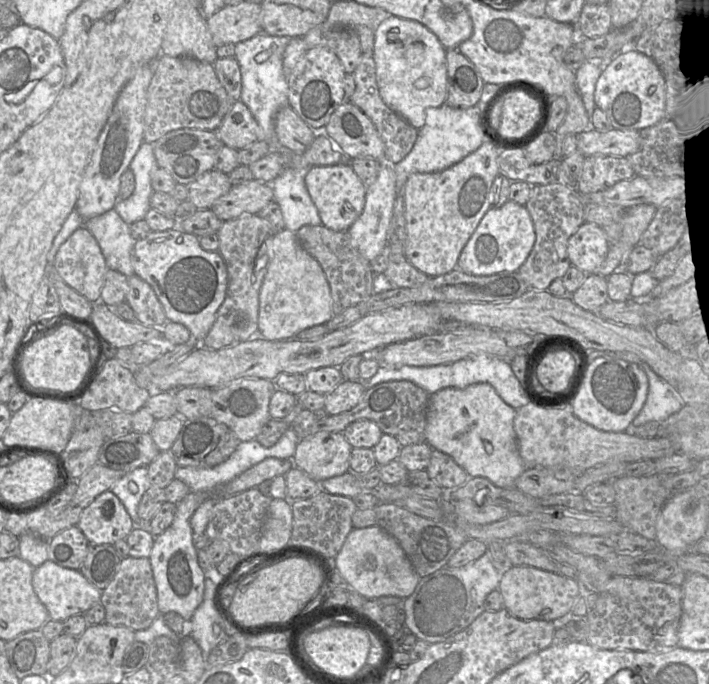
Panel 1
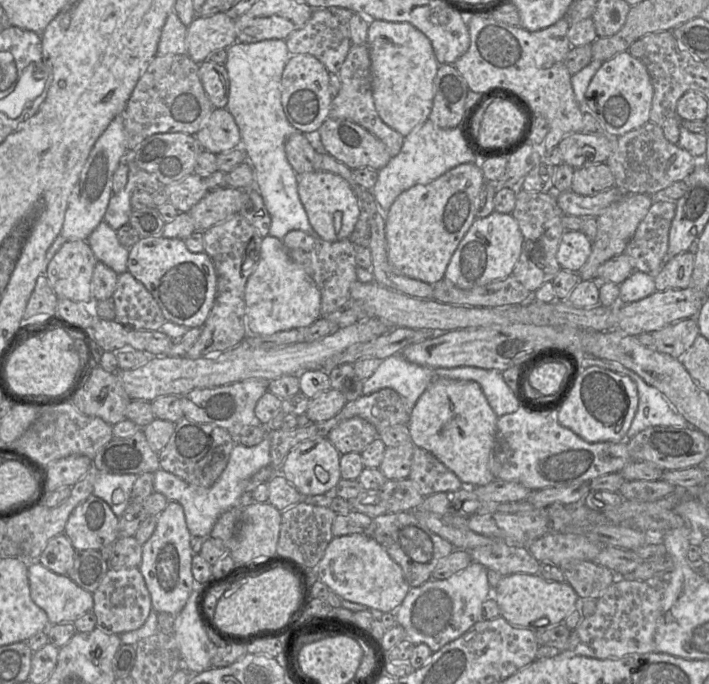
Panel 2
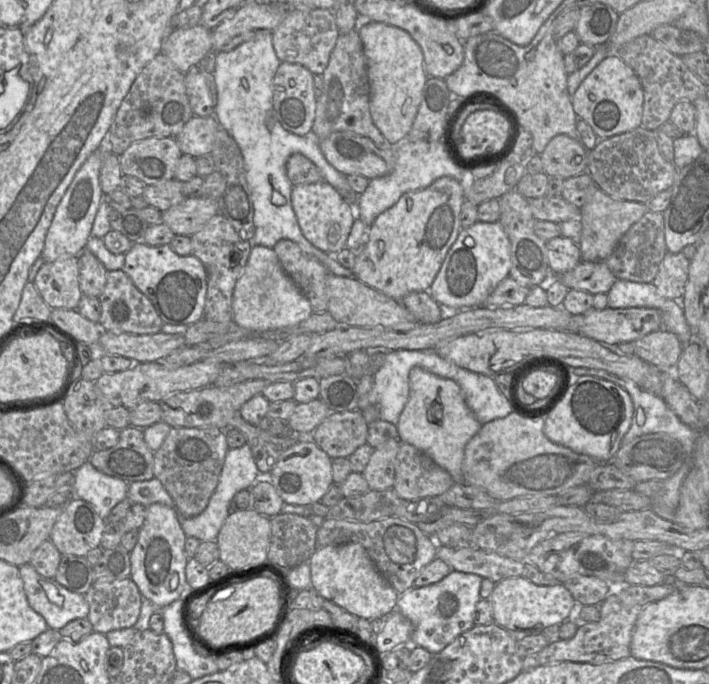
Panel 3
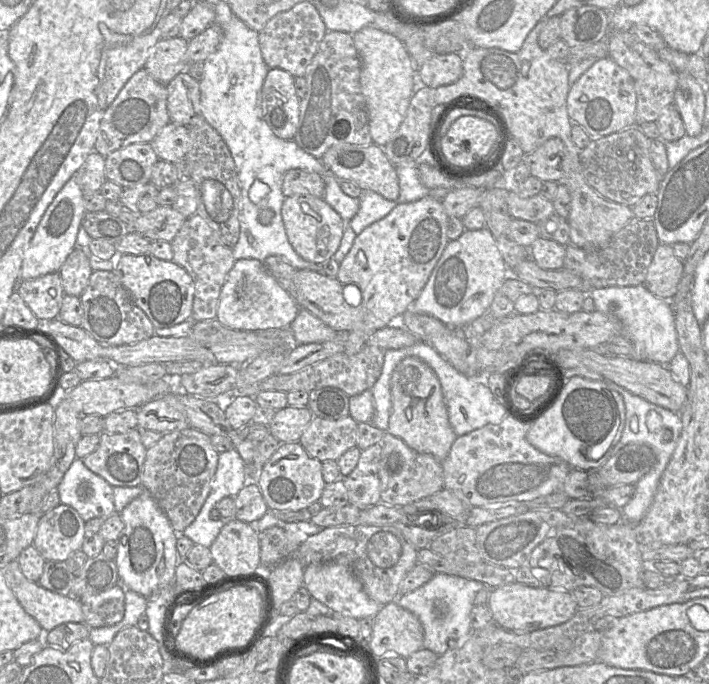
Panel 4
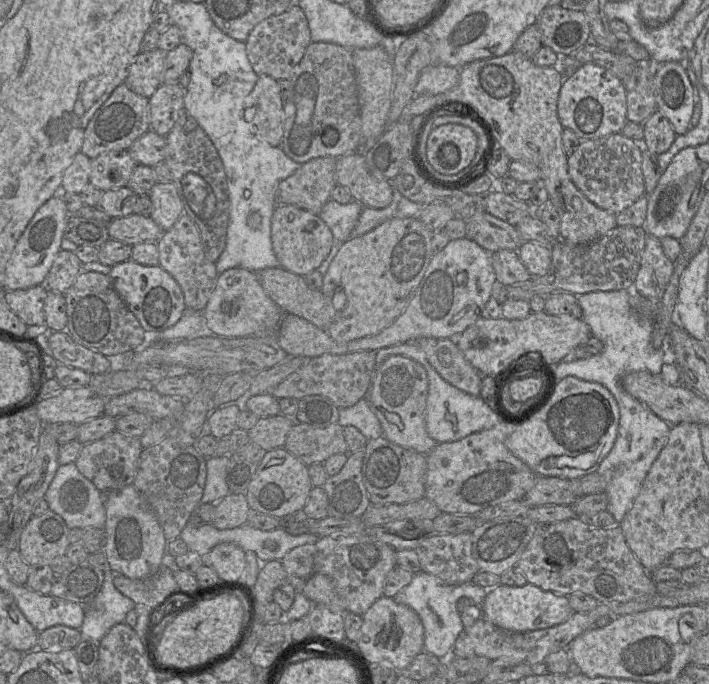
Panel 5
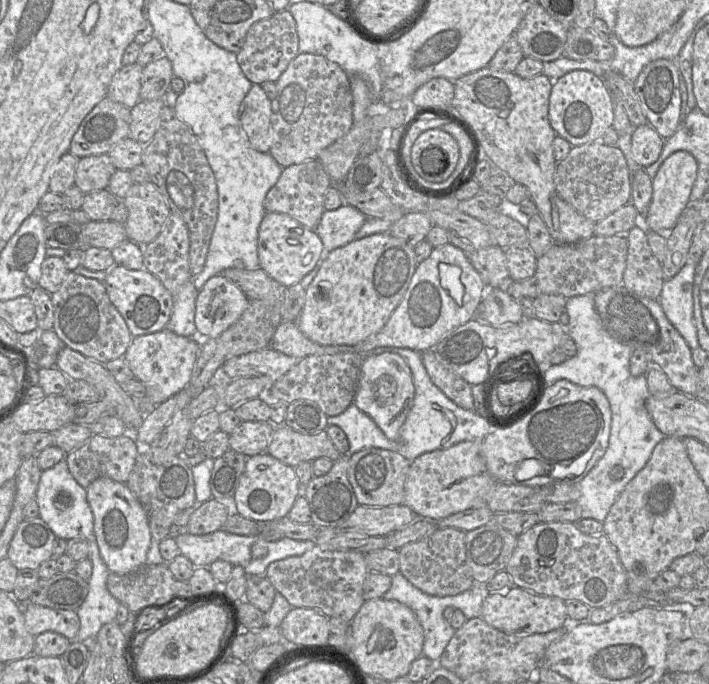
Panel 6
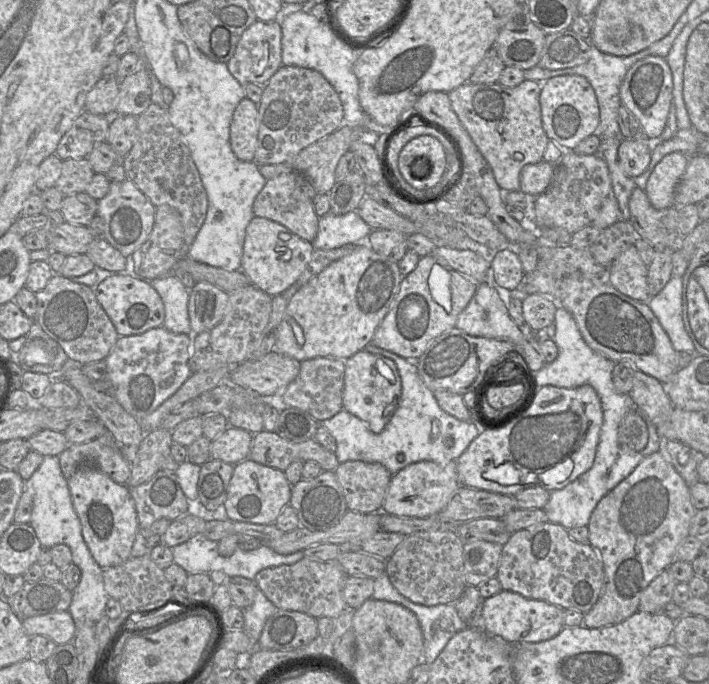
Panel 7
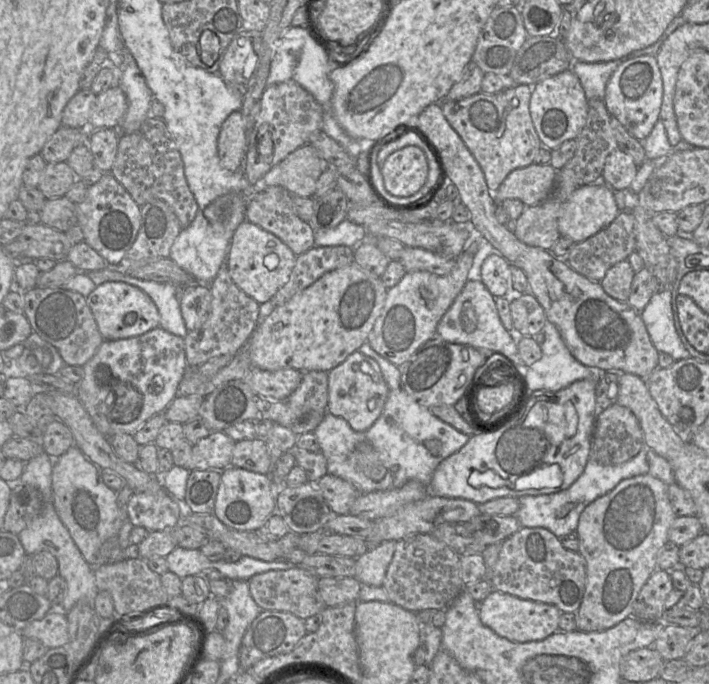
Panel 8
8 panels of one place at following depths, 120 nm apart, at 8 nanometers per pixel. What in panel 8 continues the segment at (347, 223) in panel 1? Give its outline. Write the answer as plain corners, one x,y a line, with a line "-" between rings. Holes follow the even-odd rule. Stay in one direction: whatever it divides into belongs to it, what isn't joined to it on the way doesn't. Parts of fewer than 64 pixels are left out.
244,221
230,239
226,265
233,282
262,305
287,283
296,258
292,250
275,235
251,222

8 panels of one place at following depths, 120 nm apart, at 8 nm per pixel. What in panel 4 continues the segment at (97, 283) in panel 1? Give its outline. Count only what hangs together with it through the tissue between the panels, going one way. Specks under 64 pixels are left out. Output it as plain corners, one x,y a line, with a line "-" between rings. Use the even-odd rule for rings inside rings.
59,272
20,281
15,291
39,320
58,317
65,296

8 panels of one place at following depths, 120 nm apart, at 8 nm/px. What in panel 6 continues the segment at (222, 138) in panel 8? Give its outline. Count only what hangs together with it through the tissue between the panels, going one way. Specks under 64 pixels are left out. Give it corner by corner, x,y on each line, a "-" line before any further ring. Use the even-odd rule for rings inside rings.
253,84
246,94
240,111
241,126
255,150
267,153
273,141
271,100
260,84

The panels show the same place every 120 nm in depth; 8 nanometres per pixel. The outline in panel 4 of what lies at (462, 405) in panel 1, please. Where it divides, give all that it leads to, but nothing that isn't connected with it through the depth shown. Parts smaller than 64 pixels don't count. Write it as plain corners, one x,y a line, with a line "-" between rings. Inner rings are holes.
406,357
394,368
390,379
390,388
392,409
386,432
402,439
412,449
432,455
438,461
443,461
458,436
450,425
442,387
433,369
417,357

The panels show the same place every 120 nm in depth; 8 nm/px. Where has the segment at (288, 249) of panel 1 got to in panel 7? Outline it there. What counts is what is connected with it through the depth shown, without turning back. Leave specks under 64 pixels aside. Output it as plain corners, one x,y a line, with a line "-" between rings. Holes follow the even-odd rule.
198,282
190,291
188,313
194,335
216,326
228,311
228,293
208,283

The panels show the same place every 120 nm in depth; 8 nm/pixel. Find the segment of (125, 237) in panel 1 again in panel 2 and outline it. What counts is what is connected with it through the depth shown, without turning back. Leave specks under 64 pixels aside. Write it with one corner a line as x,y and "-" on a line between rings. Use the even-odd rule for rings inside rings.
102,221
90,234
87,242
98,261
121,274
128,271
130,249
119,242
116,231

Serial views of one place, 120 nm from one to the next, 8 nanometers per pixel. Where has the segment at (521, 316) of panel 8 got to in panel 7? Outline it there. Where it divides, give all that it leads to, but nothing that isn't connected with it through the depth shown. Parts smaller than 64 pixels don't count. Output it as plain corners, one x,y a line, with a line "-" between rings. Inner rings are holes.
528,294
522,299
525,322
533,331
539,331
554,323
558,303
542,294

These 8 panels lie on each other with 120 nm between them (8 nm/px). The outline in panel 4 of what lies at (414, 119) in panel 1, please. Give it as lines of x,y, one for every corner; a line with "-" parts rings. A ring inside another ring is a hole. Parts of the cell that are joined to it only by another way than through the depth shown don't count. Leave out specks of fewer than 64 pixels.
366,27
353,34
361,60
361,90
365,99
372,141
385,145
402,123
414,94
414,63
403,43
394,35

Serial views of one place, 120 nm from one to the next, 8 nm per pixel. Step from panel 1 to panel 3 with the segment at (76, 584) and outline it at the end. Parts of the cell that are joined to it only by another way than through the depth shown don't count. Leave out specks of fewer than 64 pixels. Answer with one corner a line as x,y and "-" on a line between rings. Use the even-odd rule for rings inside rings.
30,563
19,566
19,573
29,605
46,620
49,628
59,630
72,620
87,618
89,604
84,595
68,590
54,578
40,575

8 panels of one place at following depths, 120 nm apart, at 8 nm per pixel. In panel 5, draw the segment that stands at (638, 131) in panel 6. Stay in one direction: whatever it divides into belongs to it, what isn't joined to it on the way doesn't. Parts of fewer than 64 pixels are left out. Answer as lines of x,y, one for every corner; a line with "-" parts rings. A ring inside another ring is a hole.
660,111
652,114
644,123
644,143
647,149
659,155
673,144
677,134
668,118

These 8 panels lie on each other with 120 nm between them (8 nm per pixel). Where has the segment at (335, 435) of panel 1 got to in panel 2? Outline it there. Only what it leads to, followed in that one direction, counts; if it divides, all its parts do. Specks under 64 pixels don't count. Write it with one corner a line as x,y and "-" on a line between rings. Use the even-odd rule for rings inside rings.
327,437
307,440
289,451
279,472
304,497
323,495
341,480
340,457
341,454

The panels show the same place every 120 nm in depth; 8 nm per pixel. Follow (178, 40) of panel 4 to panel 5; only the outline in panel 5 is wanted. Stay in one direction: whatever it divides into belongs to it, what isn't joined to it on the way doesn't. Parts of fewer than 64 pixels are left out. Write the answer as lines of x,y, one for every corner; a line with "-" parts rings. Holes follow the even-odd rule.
158,48
140,53
131,65
124,83
134,93
149,98
162,84
167,53

